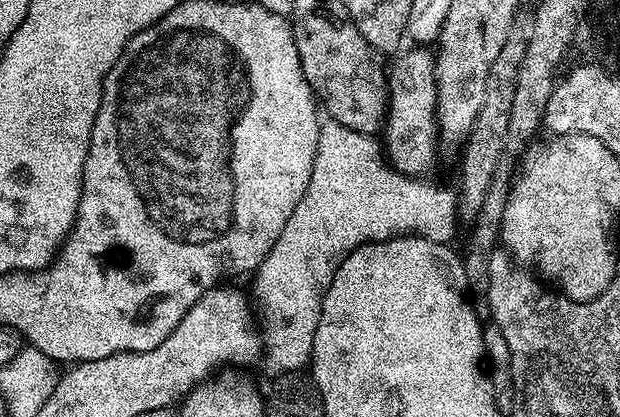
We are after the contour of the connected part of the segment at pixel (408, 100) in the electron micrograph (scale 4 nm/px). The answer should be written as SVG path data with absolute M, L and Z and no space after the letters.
M424 46L409 47L405 56L395 57L396 65L391 65L388 76L388 110L384 127L382 129L383 147L386 149L386 159L397 172L403 172L405 176L423 177L424 172L432 168L436 160L436 148L438 149L438 129L436 127L436 62L433 53Z

